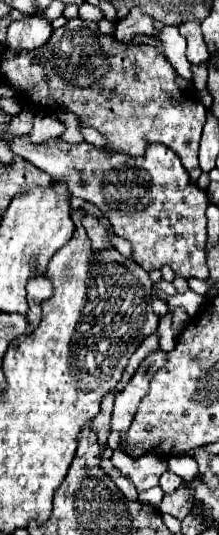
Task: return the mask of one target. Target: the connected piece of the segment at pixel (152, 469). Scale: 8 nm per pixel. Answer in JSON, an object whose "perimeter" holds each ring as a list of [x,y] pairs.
{"perimeter":[[[116,449],[112,455],[112,463],[120,469],[120,473],[124,477],[128,477],[136,491],[148,491],[150,487],[158,485],[158,477],[166,471],[166,461],[168,455],[160,455],[160,453],[148,453],[142,455],[140,459],[130,459],[122,449]]]}

